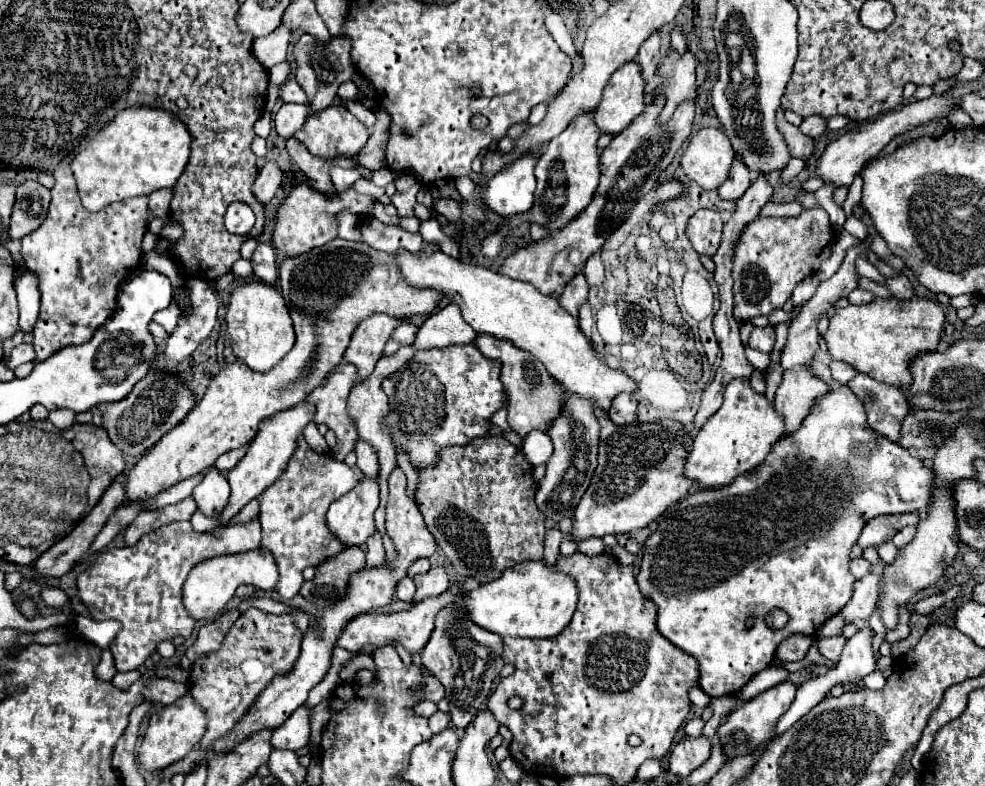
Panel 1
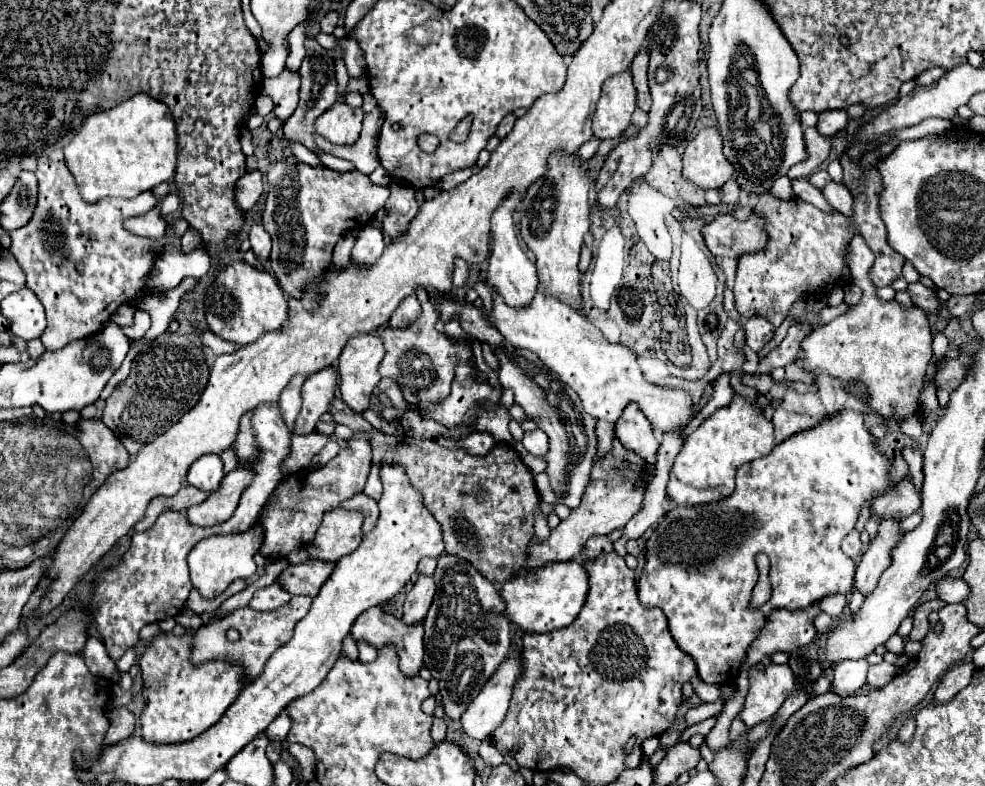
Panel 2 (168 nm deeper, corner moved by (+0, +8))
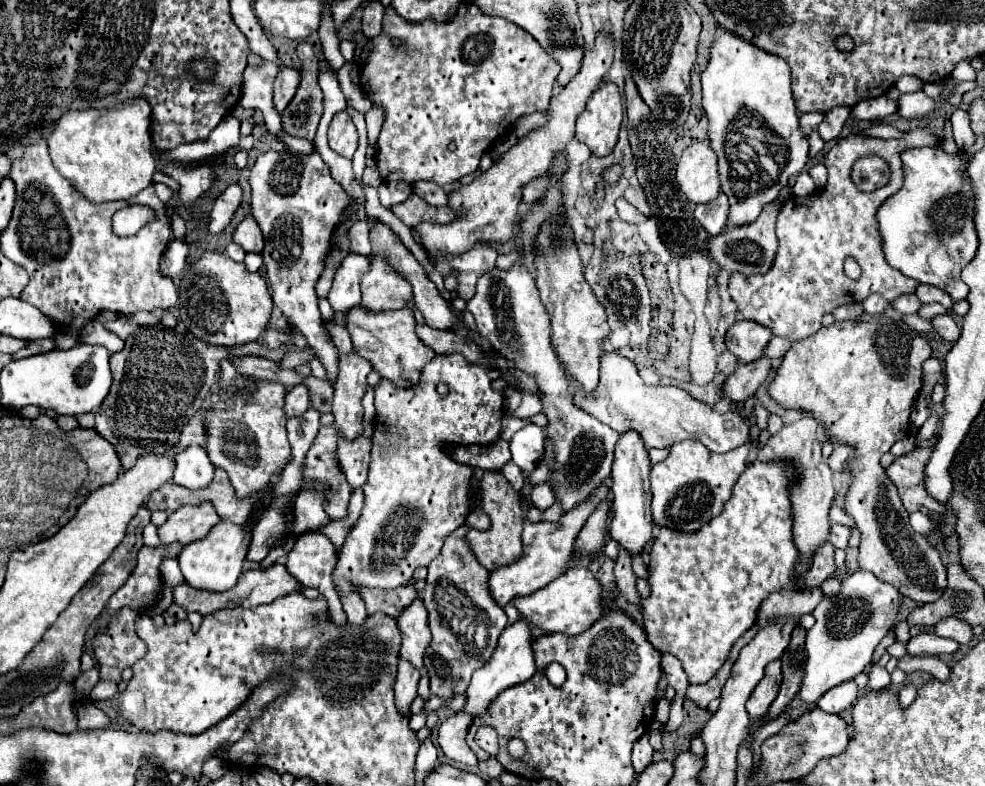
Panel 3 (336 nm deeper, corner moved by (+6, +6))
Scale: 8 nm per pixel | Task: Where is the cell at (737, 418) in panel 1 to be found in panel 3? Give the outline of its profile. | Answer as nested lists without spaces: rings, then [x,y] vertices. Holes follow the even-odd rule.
[[[683,440],[669,448],[669,456],[651,468],[651,512],[653,522],[679,532],[697,532],[709,520],[723,512],[723,504],[731,498],[731,488],[747,468],[745,458],[751,442],[737,450],[715,454],[697,440]]]

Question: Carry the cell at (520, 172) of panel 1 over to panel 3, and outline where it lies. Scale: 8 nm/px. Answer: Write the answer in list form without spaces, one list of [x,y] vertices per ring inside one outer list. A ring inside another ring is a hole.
[[[515,262],[509,272],[493,268],[491,272],[483,274],[483,278],[477,282],[475,298],[467,302],[467,310],[475,316],[477,332],[487,338],[501,356],[511,360],[517,370],[535,380],[543,402],[543,414],[547,416],[547,438],[553,442],[555,450],[553,494],[555,500],[561,500],[561,508],[569,512],[573,506],[589,500],[599,486],[611,488],[613,450],[619,434],[581,408],[573,406],[573,394],[569,392],[565,372],[561,370],[551,346],[551,320],[539,300],[529,268]]]

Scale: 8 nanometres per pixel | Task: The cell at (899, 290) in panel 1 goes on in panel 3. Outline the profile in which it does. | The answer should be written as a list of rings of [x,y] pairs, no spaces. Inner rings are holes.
[[[949,314],[935,316],[935,318],[931,320],[931,324],[933,324],[935,332],[937,332],[945,342],[957,342],[961,330],[959,330],[959,326],[955,324],[955,320],[953,320]]]

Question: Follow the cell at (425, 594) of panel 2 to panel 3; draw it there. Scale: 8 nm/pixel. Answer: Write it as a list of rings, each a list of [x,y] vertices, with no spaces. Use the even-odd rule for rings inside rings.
[[[415,600],[409,608],[405,608],[397,618],[397,624],[403,638],[401,656],[409,660],[417,670],[421,670],[425,650],[431,644],[431,632],[427,626],[427,612],[423,608],[423,602]]]

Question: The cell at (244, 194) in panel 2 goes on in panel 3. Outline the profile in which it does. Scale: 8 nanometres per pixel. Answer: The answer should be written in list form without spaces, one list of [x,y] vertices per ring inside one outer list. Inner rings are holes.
[[[231,184],[225,192],[221,192],[215,198],[215,204],[213,204],[209,220],[207,220],[207,232],[209,234],[219,234],[231,222],[235,210],[241,204],[241,196],[243,196],[241,186]]]

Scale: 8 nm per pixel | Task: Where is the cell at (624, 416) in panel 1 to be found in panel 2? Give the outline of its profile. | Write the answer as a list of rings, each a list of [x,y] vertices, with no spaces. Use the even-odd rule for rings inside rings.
[[[631,402],[631,406],[627,406],[627,410],[623,410],[619,422],[615,424],[615,434],[619,436],[619,440],[623,442],[625,448],[633,450],[647,462],[647,470],[651,472],[659,444],[653,436],[651,424],[647,422],[647,416],[639,410],[639,406],[635,402]]]

